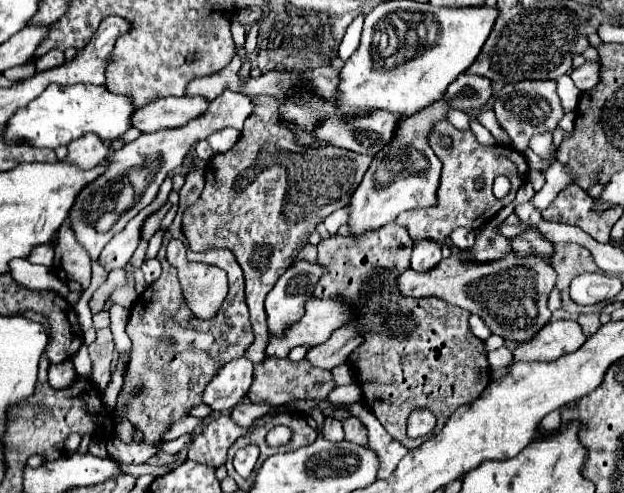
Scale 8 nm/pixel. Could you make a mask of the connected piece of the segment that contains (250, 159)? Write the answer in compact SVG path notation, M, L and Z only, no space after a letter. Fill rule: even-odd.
M254 96L252 102L254 102L254 112L244 122L240 140L234 144L234 148L230 148L224 154L216 154L206 164L204 192L200 200L184 212L182 228L194 252L200 252L212 246L230 248L238 264L242 266L244 278L246 278L246 304L250 310L250 322L254 332L254 342L244 356L254 364L258 364L266 358L266 340L270 340L268 326L266 326L266 312L264 312L266 294L270 292L278 276L282 276L282 272L292 264L298 252L306 246L310 234L314 232L314 226L320 224L328 214L332 214L338 208L344 208L350 202L350 192L358 188L372 158L344 148L336 148L336 146L304 148L294 140L290 130L278 126L276 122L278 100L274 100L272 96Z

